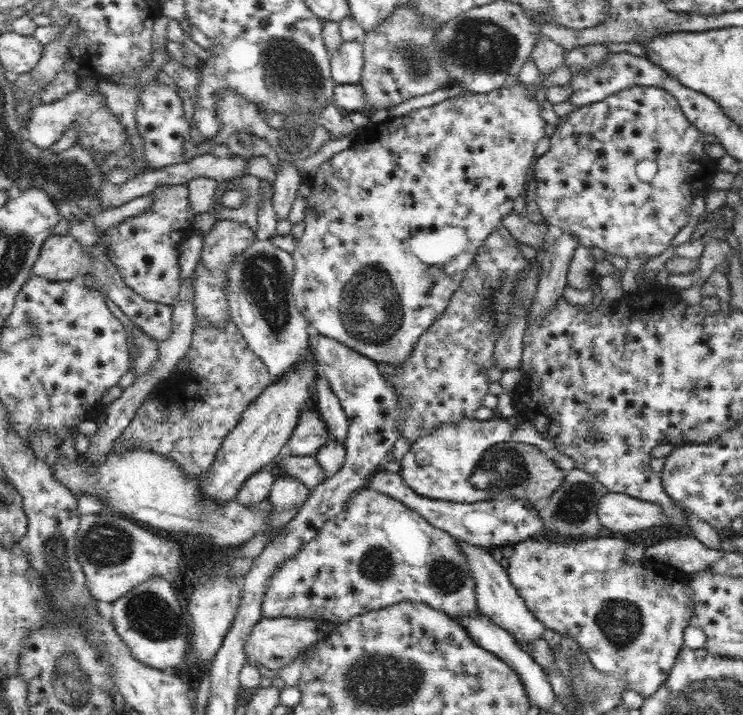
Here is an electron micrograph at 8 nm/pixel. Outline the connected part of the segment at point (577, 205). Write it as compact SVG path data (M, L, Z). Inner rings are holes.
M635 86L625 88L623 91L608 96L604 100L577 107L568 116L566 120L560 119L559 128L556 130L554 138L551 139L546 154L543 154L534 162L535 176L537 178L536 200L541 214L547 217L547 222L557 225L563 230L571 230L574 234L579 234L582 244L602 248L613 255L638 256L638 254L649 254L650 256L655 256L664 252L666 248L670 248L674 235L687 223L690 204L695 199L695 194L698 194L700 190L705 190L706 187L710 187L710 184L708 184L694 190L694 186L692 186L696 182L696 174L700 174L704 170L702 168L704 166L702 158L706 158L707 152L704 149L704 135L686 119L679 100L668 91L658 87ZM644 160L654 160L658 165L657 173L650 182L644 182L636 175L638 164L644 162Z

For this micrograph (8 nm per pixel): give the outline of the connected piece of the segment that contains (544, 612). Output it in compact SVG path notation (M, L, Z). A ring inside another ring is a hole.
M540 534L537 536L529 537L527 540L518 542L513 546L512 555L509 557L509 577L518 589L520 596L525 600L527 608L530 610L534 617L543 622L546 628L551 628L562 633L567 633L569 636L574 637L579 645L583 647L588 654L589 659L593 666L604 673L618 673L626 677L628 681L628 688L637 691L644 698L656 692L656 688L668 678L670 669L678 656L678 650L683 645L684 629L693 624L693 619L688 615L691 608L686 608L684 583L681 582L681 571L676 571L668 565L660 565L654 561L643 559L635 564L629 563L625 559L624 551L628 544L624 540L618 540L614 536L596 536L596 537L574 537L566 538L558 536L558 534Z

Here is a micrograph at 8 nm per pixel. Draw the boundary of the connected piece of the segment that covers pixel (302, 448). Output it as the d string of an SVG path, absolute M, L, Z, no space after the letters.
M306 410L300 417L291 439L287 442L291 454L296 456L317 456L318 451L331 438L331 432L319 410Z

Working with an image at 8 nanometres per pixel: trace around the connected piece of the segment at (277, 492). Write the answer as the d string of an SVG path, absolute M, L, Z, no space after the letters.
M286 472L275 477L269 498L276 510L285 510L295 505L300 507L309 498L309 489L296 476Z

